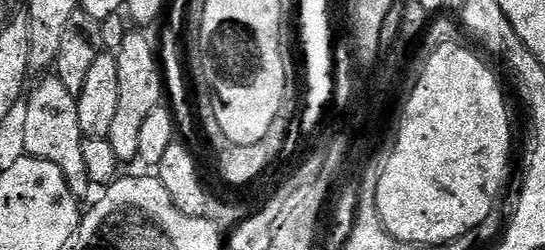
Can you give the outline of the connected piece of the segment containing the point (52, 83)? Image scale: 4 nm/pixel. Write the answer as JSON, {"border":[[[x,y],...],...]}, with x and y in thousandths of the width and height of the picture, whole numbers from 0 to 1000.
{"border":[[[77,304],[70,332],[53,348],[44,392],[48,460],[40,472],[40,584],[57,632],[88,640],[117,688],[117,720],[138,784],[150,784],[158,744],[167,740],[165,708],[154,672],[150,556],[143,460],[143,396],[138,376],[125,368],[117,336],[110,336],[105,304]]]}

